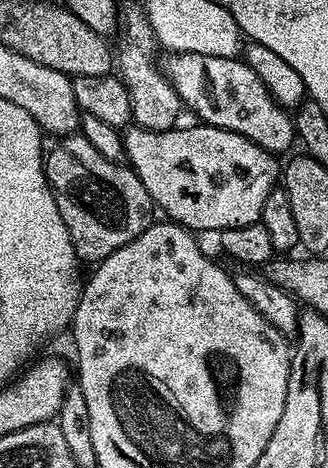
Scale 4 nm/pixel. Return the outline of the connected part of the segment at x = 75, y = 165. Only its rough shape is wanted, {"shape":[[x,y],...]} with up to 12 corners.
{"shape":[[48,138],[44,173],[81,261],[153,223],[127,163]]}

